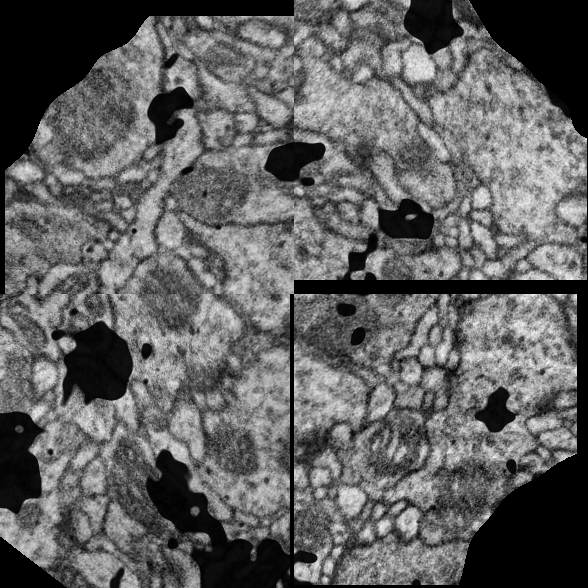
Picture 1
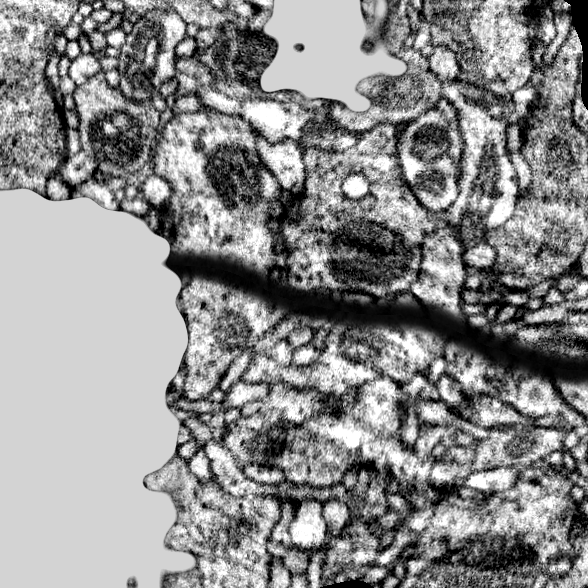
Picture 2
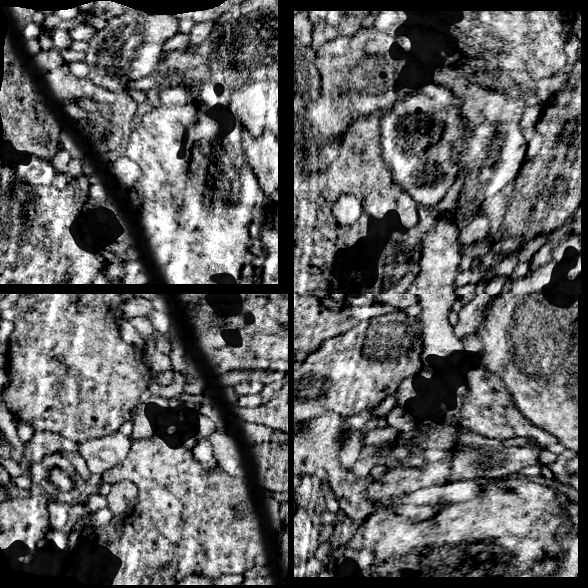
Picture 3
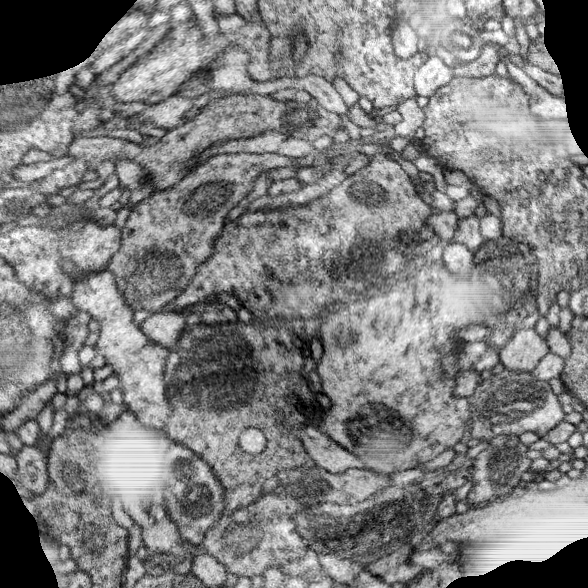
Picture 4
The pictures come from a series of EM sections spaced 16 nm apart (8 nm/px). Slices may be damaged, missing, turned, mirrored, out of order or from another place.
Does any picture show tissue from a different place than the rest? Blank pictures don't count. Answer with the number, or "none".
none

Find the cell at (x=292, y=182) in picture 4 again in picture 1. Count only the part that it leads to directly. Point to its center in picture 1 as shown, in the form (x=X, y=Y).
(x=349, y=210)

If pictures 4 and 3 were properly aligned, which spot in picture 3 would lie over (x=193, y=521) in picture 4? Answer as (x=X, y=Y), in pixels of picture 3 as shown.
(x=431, y=112)

